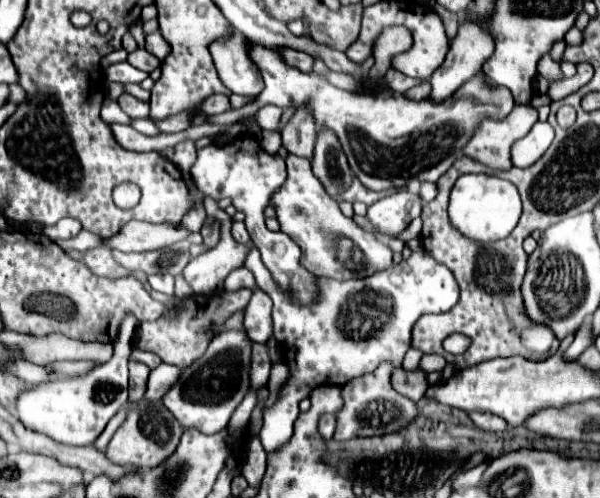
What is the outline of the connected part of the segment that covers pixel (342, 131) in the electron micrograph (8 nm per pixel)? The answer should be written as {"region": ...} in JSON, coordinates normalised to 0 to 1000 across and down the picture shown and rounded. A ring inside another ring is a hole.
{"region":[[[422,88],[418,112],[435,141],[442,161],[438,185],[428,201],[408,217],[382,221],[362,233],[348,233],[345,249],[378,253],[412,233],[422,233],[432,213],[458,209],[465,217],[512,209],[522,221],[528,253],[552,257],[582,317],[585,341],[615,382],[648,382],[672,378],[685,357],[722,361],[725,345],[738,353],[758,317],[772,305],[772,293],[785,281],[792,253],[805,237],[838,241],[858,213],[852,185],[842,173],[815,173],[805,149],[778,161],[745,205],[718,205],[718,197],[685,201],[665,185],[625,185],[625,189],[595,189],[558,177],[542,157],[528,149],[505,149],[495,137],[485,137],[472,116],[442,92]],[[725,257],[725,265],[715,265]]]}

